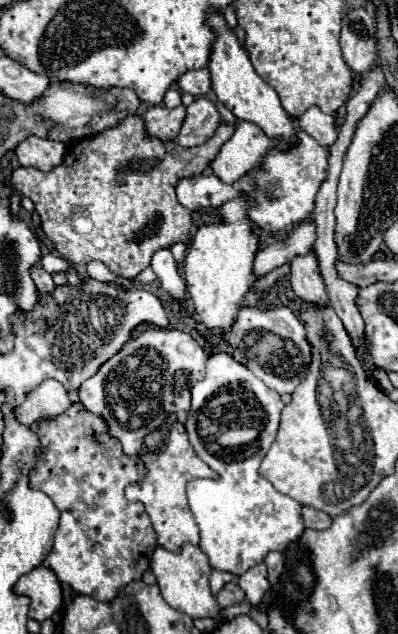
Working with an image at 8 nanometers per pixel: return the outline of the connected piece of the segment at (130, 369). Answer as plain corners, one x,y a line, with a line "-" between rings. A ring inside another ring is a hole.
151,328
141,332
137,338
129,340
119,354
115,354
109,362
101,366
101,370
85,380
79,388
79,398
83,406
101,416
107,424
107,432
111,432
111,438
117,438
123,446
123,452
127,456
139,456
147,468
145,478
137,484
127,486
125,496
131,502
141,502
145,506
145,512
151,518
151,524
157,532
157,544
165,550
179,552
179,548
185,542
199,544
199,528
195,524
193,512
187,504
185,486
187,482
195,478
215,478
215,472
191,448
191,442
185,432
185,418
191,408
191,386
205,376
205,364
207,354
203,352
201,344
187,332
181,330
159,330

